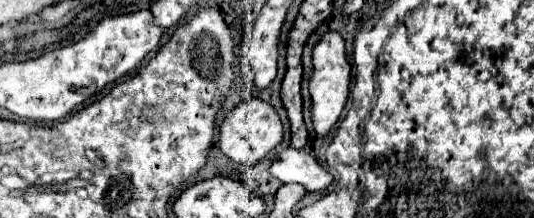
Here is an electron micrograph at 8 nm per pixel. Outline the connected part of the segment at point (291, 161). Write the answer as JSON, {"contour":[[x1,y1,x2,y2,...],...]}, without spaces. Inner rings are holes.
{"contour":[[287,148,279,152,269,172,283,184,293,184,293,182,303,184,307,192,319,192,333,184,333,176,327,170,323,170,323,166,305,150]]}

